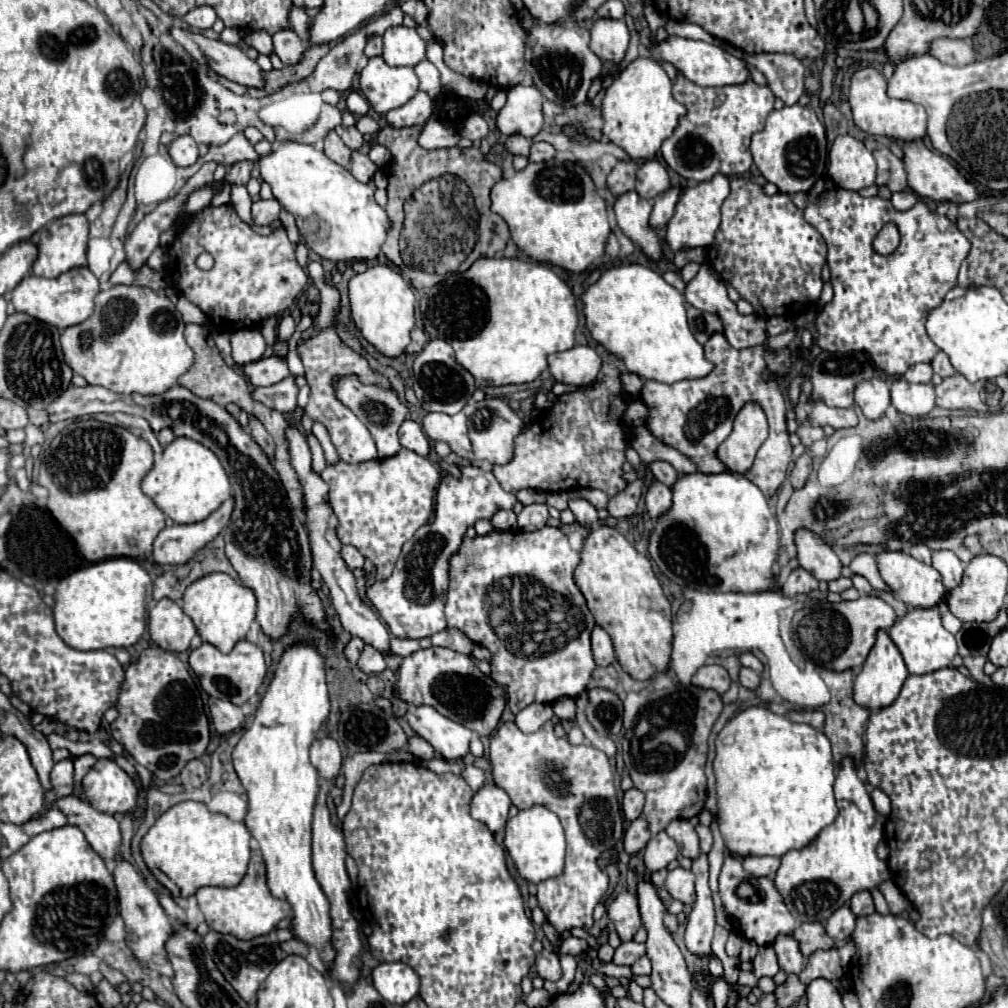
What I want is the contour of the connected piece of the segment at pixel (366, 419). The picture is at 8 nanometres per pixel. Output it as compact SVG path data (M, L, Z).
M347 374L345 378L335 378L333 386L335 386L337 400L341 404L345 404L349 410L353 410L353 414L357 414L359 420L369 428L369 432L377 444L379 458L395 456L401 450L397 430L403 424L403 420L409 418L409 408L399 400L395 388L393 386L381 388L381 386L373 386L373 384L363 384L355 374Z

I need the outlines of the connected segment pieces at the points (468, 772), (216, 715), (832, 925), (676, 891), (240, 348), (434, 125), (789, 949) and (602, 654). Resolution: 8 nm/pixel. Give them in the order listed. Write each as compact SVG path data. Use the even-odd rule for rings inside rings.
M467 766L465 772L463 772L463 778L467 780L467 784L471 786L473 792L477 792L477 790L485 784L485 774L483 774L483 770L479 770L479 768L475 768L475 766Z
M209 698L209 710L211 710L211 720L213 726L219 734L227 734L233 732L241 726L243 722L243 712L239 706L231 704L229 700L217 700L217 698Z
M849 906L839 908L837 912L831 914L831 918L825 924L825 932L833 940L849 940L853 930L855 930L855 914L849 910Z
M675 868L675 870L669 870L667 874L667 880L665 880L665 888L667 892L683 902L683 904L693 904L695 902L695 888L693 888L693 872L691 870L685 870L685 868Z
M245 328L231 334L231 346L233 346L233 360L237 364L249 364L263 356L267 344L257 328Z
M429 118L423 126L421 136L419 136L419 144L427 150L431 150L431 148L449 148L449 146L457 146L459 138L461 138L459 132L449 130L449 126L445 126L445 122Z
M779 936L773 944L775 952L777 952L777 960L779 960L779 968L785 974L801 974L801 970L805 968L805 958L799 952L797 942L793 940L793 936Z
M595 626L591 632L591 648L593 648L593 660L597 666L609 666L615 660L613 642L601 626Z

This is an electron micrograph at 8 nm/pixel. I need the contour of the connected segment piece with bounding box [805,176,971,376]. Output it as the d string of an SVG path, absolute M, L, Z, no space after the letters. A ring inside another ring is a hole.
M827 176L819 178L809 190L805 220L819 230L827 244L827 264L835 290L833 300L823 306L815 320L819 332L817 344L827 352L865 350L869 352L877 368L889 376L901 376L909 366L917 362L931 362L939 348L925 332L927 312L939 306L945 294L957 284L959 266L971 248L969 240L957 230L955 222L931 212L923 200L919 200L907 212L895 212L889 200L883 200L879 196L861 198L857 192L835 186ZM885 222L895 222L901 234L899 248L889 256L881 256L873 250L873 238L885 226Z

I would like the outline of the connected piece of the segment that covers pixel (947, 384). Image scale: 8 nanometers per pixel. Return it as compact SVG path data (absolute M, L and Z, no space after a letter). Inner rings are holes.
M955 374L949 378L943 378L939 386L935 386L937 394L937 406L949 408L949 410L973 410L973 412L995 412L995 408L989 408L981 400L981 390L985 382L971 384L965 376Z

